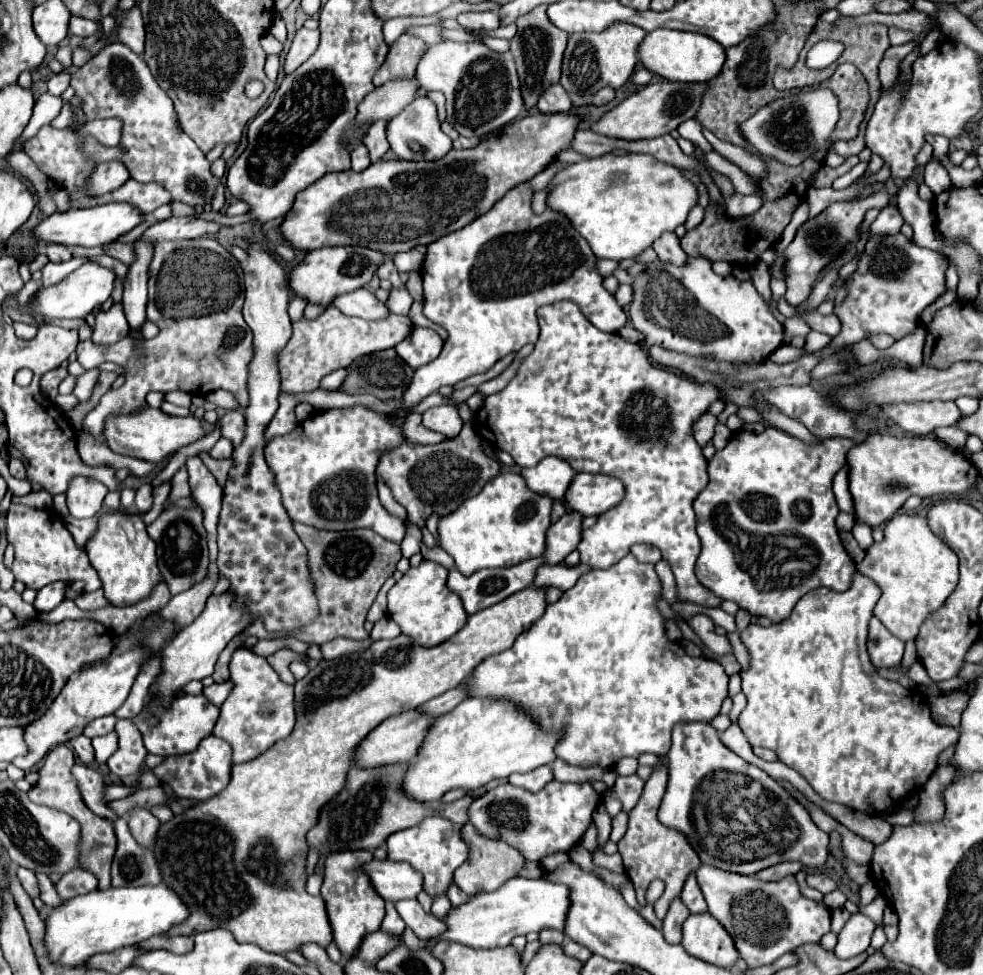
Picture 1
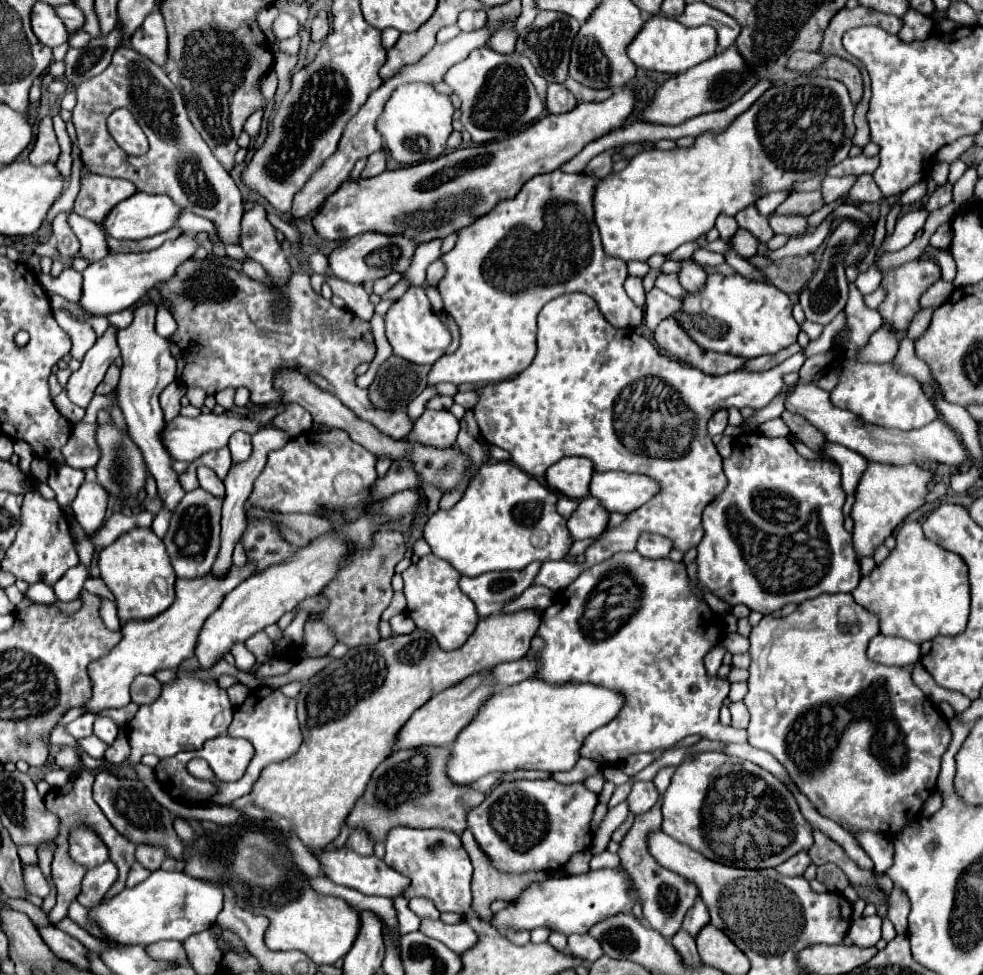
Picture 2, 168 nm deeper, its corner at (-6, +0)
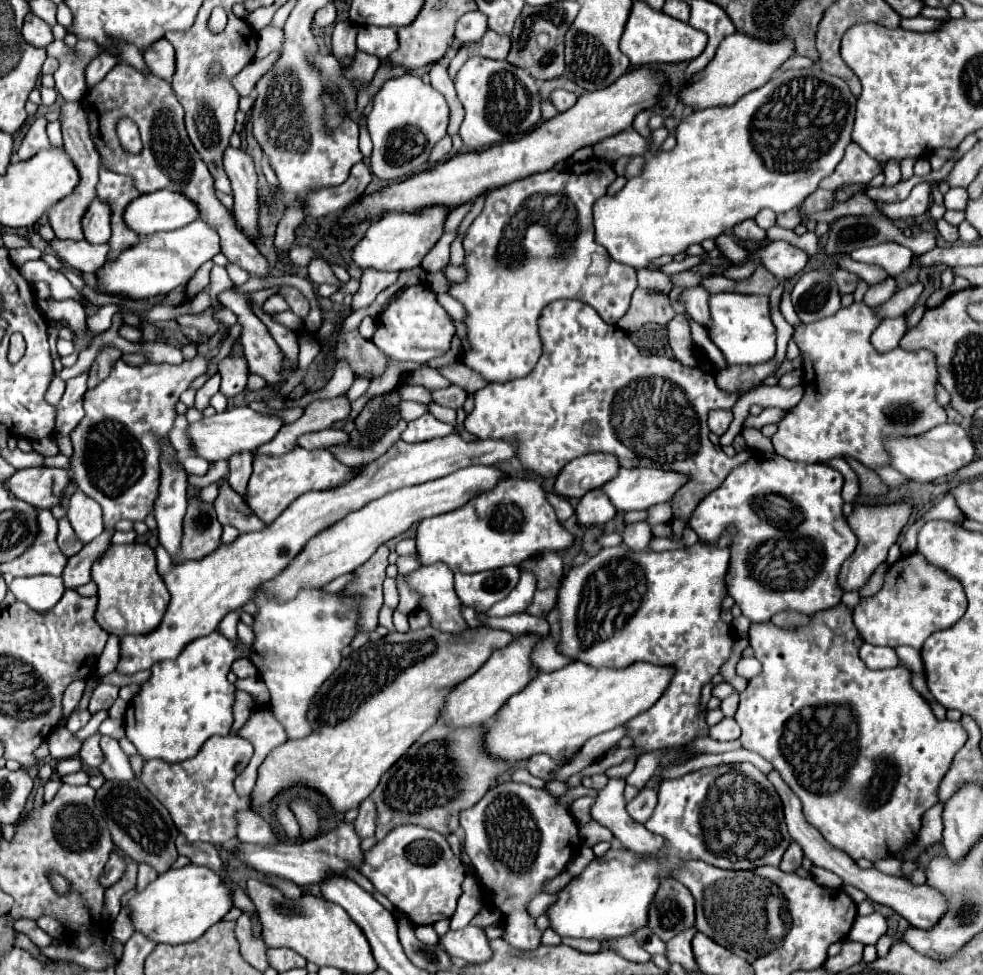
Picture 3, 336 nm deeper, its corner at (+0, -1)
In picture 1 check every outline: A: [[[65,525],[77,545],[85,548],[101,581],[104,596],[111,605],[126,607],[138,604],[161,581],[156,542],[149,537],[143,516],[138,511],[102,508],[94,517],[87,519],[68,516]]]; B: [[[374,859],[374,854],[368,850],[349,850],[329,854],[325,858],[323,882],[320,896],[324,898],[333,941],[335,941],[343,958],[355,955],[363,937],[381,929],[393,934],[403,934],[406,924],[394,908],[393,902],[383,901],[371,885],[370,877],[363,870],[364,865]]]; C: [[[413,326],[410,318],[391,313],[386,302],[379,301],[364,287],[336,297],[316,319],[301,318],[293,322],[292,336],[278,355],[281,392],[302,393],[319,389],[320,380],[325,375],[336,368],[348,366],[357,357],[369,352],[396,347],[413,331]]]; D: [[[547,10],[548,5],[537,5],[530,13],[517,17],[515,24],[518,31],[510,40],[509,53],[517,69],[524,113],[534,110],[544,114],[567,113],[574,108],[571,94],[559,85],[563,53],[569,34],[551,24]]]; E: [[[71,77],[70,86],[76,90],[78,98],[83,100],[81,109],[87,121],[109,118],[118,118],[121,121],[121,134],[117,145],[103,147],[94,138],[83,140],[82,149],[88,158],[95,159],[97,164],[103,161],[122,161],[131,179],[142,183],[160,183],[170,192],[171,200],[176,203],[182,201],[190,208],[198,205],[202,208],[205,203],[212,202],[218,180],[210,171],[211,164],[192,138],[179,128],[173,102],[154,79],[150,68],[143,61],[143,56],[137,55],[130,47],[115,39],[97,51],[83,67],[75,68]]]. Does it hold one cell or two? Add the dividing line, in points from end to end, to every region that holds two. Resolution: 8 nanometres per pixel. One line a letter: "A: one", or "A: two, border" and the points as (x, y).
A: two, border (106, 509), (97, 518), (96, 528), (85, 542), (85, 547)
B: two, border (386, 901), (385, 917), (379, 926), (380, 928)
C: two, border (333, 303), (346, 314), (366, 319), (385, 319), (391, 314)
D: two, border (558, 84), (552, 84), (538, 98), (535, 104), (536, 109)
E: one

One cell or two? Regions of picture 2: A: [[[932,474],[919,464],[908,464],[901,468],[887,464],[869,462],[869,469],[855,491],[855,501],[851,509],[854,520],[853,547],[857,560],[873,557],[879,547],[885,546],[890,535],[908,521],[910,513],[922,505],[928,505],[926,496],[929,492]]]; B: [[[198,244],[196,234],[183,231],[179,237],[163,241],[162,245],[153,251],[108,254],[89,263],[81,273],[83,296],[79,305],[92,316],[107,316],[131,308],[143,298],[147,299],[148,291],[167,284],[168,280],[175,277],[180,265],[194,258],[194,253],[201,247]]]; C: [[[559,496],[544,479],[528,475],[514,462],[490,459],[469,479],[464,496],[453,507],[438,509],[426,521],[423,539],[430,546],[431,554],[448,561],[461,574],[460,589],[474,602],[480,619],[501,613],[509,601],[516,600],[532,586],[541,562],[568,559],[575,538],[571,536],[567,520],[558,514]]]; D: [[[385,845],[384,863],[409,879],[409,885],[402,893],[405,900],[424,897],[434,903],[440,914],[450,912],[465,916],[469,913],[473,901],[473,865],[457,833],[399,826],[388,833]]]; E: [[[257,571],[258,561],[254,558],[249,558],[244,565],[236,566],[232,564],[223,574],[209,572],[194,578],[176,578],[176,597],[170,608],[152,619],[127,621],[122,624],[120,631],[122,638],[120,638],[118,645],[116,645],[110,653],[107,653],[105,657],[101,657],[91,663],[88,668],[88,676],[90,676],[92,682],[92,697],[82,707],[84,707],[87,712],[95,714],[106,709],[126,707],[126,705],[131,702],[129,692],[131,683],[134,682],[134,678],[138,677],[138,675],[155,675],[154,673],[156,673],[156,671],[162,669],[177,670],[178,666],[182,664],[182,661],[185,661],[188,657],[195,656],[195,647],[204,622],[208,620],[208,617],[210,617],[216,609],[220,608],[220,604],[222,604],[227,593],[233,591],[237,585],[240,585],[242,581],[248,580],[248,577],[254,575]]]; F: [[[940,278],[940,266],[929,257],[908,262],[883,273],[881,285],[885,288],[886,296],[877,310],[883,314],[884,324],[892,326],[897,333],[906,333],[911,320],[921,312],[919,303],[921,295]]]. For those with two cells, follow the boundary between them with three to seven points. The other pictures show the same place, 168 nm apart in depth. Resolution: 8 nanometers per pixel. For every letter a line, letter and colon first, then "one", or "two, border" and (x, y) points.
A: one
B: one
C: two, border (540, 562), (535, 561), (519, 569), (491, 570), (476, 576), (461, 576)
D: one
E: one
F: one

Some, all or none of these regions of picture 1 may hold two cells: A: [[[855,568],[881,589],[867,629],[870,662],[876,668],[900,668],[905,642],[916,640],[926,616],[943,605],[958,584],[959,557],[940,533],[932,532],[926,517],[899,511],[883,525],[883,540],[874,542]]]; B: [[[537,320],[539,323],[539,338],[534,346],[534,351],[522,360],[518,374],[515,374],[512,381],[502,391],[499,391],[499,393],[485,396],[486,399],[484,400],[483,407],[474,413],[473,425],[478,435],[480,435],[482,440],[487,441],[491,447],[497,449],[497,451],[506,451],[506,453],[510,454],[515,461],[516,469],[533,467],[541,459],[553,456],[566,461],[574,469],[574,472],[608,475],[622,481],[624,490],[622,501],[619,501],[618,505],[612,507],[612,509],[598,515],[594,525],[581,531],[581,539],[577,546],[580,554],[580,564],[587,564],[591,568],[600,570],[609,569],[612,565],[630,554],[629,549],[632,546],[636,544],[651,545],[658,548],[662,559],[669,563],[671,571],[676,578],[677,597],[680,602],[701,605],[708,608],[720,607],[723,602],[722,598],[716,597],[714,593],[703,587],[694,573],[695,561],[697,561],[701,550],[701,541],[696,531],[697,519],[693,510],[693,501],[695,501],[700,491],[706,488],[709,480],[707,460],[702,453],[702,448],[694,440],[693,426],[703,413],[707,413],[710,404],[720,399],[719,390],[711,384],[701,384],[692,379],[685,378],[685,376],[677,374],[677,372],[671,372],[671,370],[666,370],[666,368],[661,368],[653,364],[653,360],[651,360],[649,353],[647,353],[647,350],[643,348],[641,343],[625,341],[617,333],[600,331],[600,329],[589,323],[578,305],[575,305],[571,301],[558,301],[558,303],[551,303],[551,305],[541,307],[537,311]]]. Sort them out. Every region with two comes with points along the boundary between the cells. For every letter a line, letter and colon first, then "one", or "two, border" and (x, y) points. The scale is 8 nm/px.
A: two, border (873, 616), (889, 630), (904, 642)
B: one

